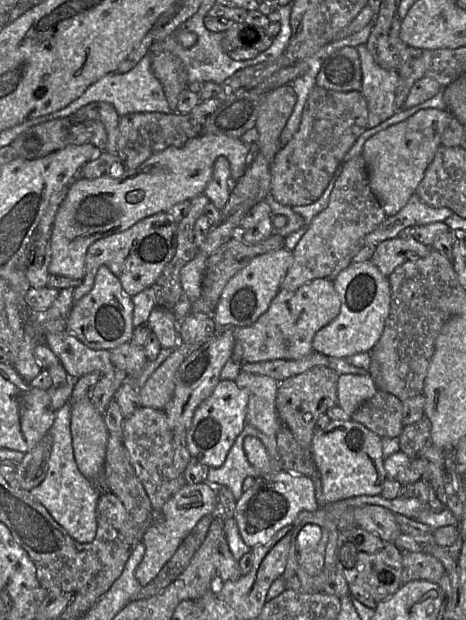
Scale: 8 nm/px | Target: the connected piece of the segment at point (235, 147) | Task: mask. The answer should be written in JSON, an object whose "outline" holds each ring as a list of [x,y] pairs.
{"outline":[[[202,133],[182,147],[168,147],[152,155],[138,168],[125,170],[119,178],[76,178],[55,216],[49,274],[83,280],[86,252],[93,242],[123,232],[144,218],[166,212],[174,205],[204,193],[219,157],[228,160],[231,179],[236,182],[252,159],[252,148],[240,138]]]}

